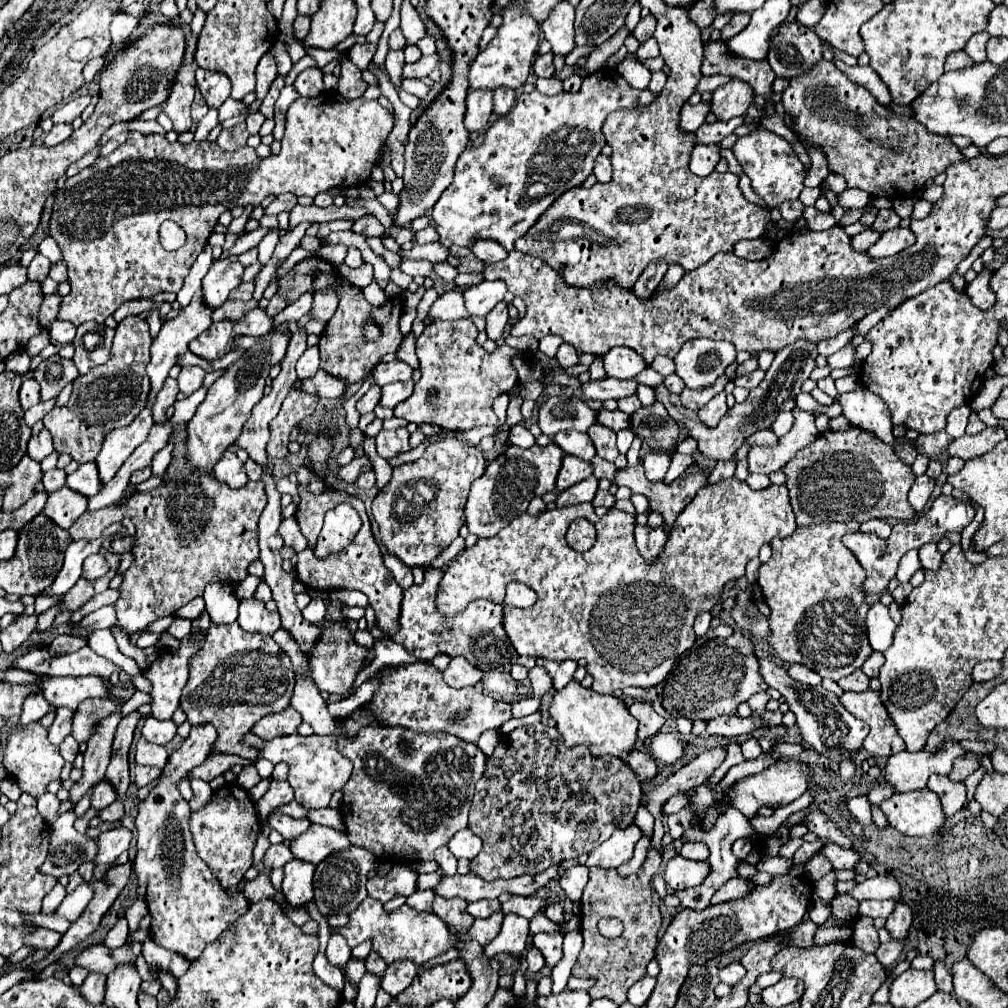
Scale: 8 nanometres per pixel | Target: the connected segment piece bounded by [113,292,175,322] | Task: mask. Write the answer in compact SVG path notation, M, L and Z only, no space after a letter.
M167 292L155 294L153 298L145 298L145 300L131 300L131 302L123 304L121 308L117 308L117 310L113 312L113 318L115 318L115 322L121 322L121 320L123 320L125 316L129 316L129 314L145 314L145 312L157 308L159 304L163 304L163 302L173 302L173 300L175 300L175 294L167 294Z

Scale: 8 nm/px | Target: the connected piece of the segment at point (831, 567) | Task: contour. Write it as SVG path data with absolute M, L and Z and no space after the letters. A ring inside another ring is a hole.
M823 522L823 524L811 524L807 528L797 528L789 538L783 538L783 540L775 540L775 544L771 544L773 548L773 556L769 562L761 564L759 568L759 586L763 588L763 596L765 596L765 602L767 606L771 608L771 616L769 616L769 624L771 624L771 636L769 636L769 646L773 650L773 656L779 658L779 660L785 660L789 664L803 664L811 670L815 670L819 676L823 678L831 678L831 680L839 680L847 674L851 674L853 670L861 668L863 662L867 660L867 656L873 652L871 646L869 646L869 640L867 640L867 634L865 634L865 614L869 610L867 602L865 602L865 596L863 596L863 590L861 590L861 584L865 580L865 572L863 572L863 566L855 560L853 552L849 548L845 548L841 544L841 536L845 534L851 534L851 532L857 532L859 530L859 522Z

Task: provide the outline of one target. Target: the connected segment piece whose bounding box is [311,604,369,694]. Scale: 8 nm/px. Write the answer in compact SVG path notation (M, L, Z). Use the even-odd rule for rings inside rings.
M327 604L327 620L333 620L333 628L323 628L323 640L319 640L319 648L311 654L311 670L315 676L315 684L319 690L329 690L335 694L347 694L353 688L353 682L361 668L365 668L365 658L369 654L369 648L359 646L349 630L345 628L345 620L339 612L339 604Z

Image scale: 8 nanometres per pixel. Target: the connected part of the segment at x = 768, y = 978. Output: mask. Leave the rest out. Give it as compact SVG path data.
M765 972L765 974L757 976L755 984L761 986L761 988L767 988L767 986L773 986L773 984L775 984L777 980L781 980L781 978L783 978L783 974L779 974L779 972Z

